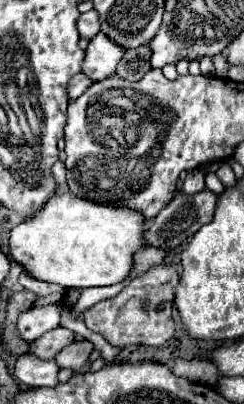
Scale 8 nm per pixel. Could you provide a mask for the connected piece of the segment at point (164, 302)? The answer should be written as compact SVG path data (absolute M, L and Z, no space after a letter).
M152 266L144 276L134 278L122 288L122 292L110 300L102 300L84 312L84 324L88 330L102 334L112 346L162 346L174 334L174 288L178 274L172 266Z

